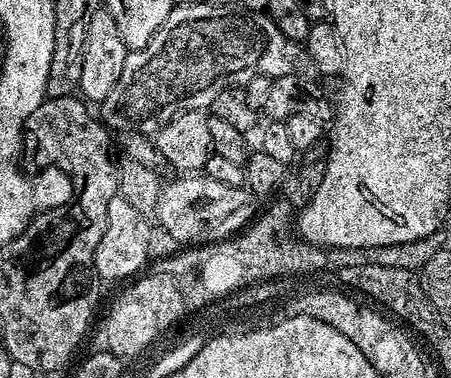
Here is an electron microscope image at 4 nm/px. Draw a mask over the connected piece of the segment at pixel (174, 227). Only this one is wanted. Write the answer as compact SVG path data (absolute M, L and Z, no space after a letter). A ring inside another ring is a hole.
M180 175L163 186L157 201L155 220L159 228L180 247L208 245L215 241L235 237L247 229L254 217L254 198L243 185L230 187L203 175Z

